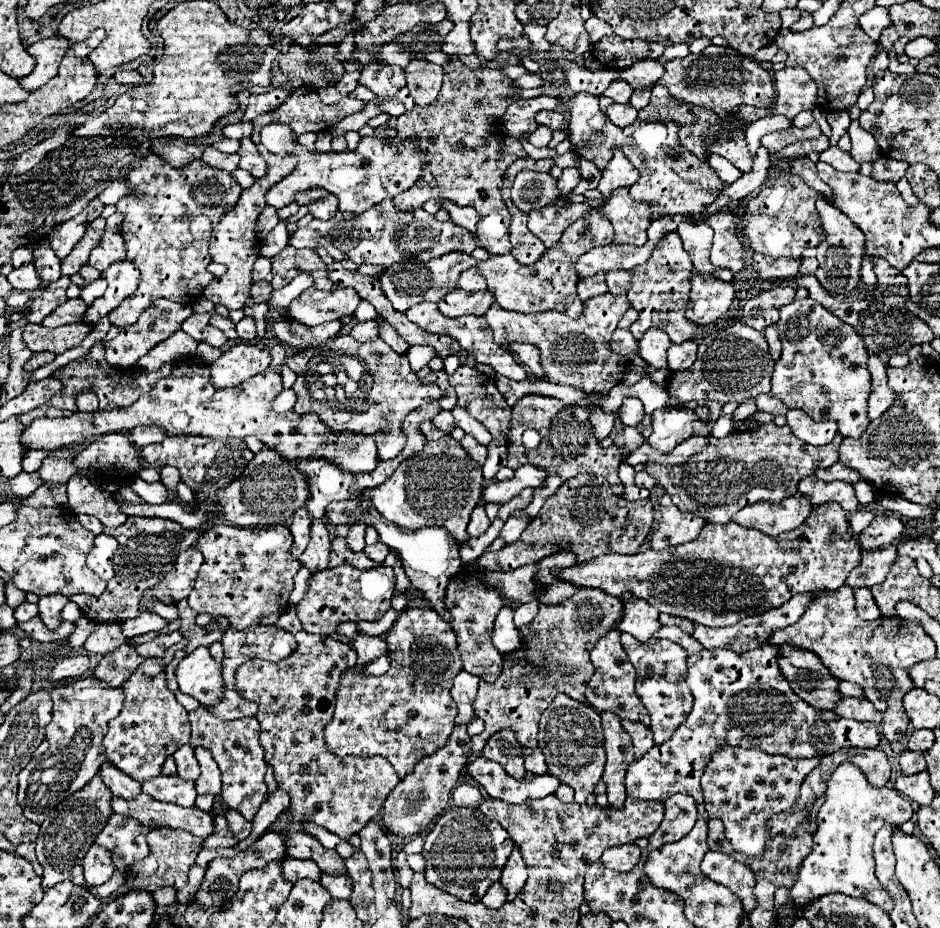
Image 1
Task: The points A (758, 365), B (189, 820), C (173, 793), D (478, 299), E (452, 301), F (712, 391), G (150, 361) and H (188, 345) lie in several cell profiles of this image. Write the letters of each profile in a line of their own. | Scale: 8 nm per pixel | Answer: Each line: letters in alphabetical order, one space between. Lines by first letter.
A F
B
C
D E
G H

